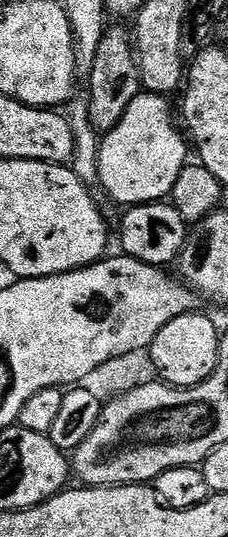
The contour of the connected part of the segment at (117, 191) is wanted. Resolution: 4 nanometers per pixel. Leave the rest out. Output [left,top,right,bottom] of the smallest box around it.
[97,93,188,207]

